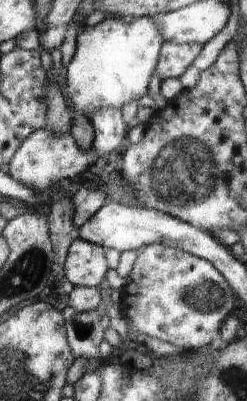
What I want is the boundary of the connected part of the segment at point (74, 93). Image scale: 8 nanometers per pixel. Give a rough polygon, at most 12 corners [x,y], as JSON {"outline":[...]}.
{"outline":[[149,17],[83,26],[65,72],[89,116],[148,95],[164,40]]}

